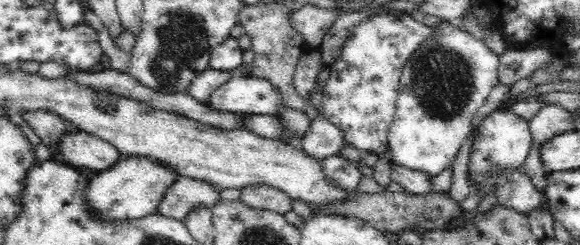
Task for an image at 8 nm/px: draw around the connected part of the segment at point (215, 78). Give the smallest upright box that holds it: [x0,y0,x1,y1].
[186,64,251,104]

